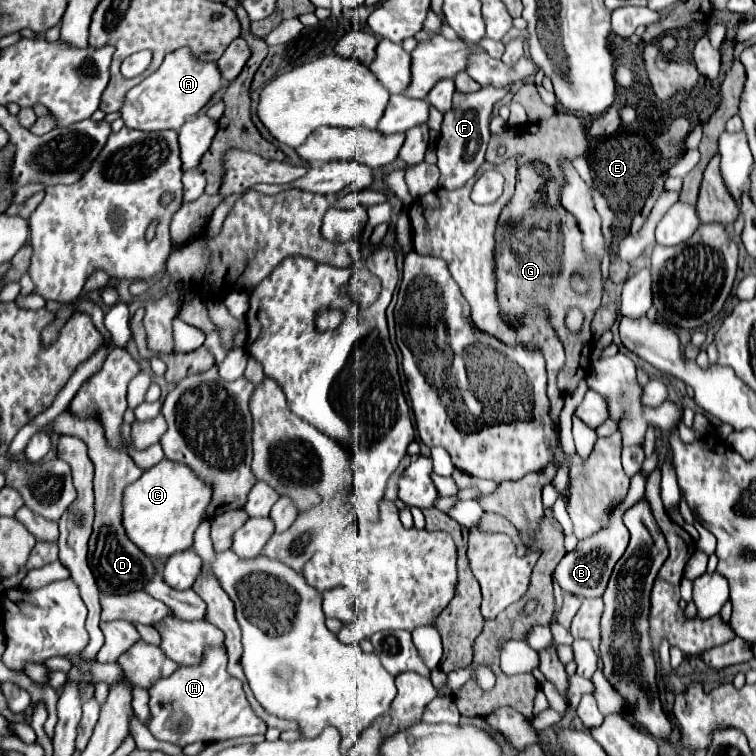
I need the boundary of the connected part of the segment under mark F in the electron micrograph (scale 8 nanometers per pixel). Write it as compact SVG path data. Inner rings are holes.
M492 86L480 88L478 92L472 94L454 94L454 108L444 116L442 132L436 144L436 156L438 156L438 168L440 168L440 186L446 190L456 190L462 188L482 166L484 162L484 152L490 140L488 124L490 124L490 114L492 108L498 100L502 100L508 90L496 90Z

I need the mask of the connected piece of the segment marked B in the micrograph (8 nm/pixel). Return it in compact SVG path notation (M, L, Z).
M636 474L632 478L632 484L630 484L630 490L628 490L628 496L624 498L624 502L620 502L612 512L610 512L610 520L608 524L598 530L596 534L584 538L578 542L576 550L568 552L560 564L554 568L554 574L552 578L560 584L560 588L566 592L566 594L574 594L578 598L600 598L606 590L606 584L608 584L608 578L612 574L612 568L614 564L620 560L620 556L624 554L626 546L628 546L628 530L622 522L622 516L624 512L634 506L642 496L644 496L644 484L646 484L646 478L642 474Z

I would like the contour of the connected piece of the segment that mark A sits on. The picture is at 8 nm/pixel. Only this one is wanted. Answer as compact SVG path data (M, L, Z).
M178 48L164 58L154 74L144 78L126 94L126 102L120 114L128 128L146 132L180 130L190 116L196 116L210 102L220 86L222 74L216 62L202 62L192 54L190 48Z

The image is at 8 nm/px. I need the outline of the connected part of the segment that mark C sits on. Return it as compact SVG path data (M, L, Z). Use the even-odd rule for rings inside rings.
M164 458L124 490L124 528L128 538L148 554L148 558L156 560L190 548L196 528L206 520L212 490L212 484L200 480L186 464Z

